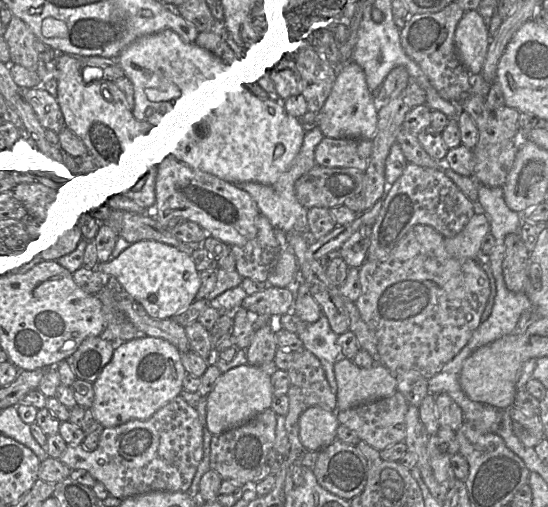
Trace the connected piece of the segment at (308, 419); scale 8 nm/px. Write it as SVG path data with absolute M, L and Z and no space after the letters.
M318 406L306 409L299 418L299 437L306 451L321 451L336 440L340 425L336 411Z

